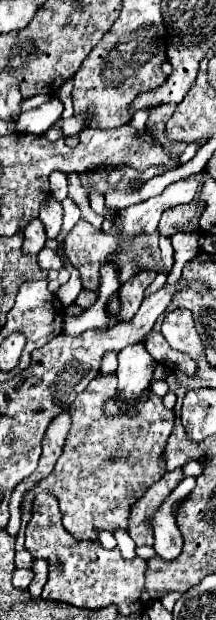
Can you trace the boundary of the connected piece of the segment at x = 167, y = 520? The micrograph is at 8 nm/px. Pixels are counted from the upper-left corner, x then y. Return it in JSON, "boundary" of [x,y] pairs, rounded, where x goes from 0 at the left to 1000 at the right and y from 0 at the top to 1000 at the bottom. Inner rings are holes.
{"boundary":[[[856,771],[792,794],[792,800],[727,819],[727,826],[699,832],[699,848],[718,858],[718,881],[708,884],[718,884],[727,897],[745,897],[755,903],[792,903],[838,894],[847,868],[838,868],[838,858],[801,839],[810,832],[792,826],[801,826],[801,816],[894,790],[894,784],[903,784],[903,771]]]}

